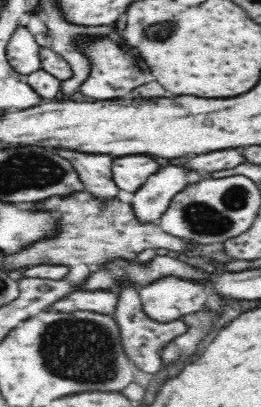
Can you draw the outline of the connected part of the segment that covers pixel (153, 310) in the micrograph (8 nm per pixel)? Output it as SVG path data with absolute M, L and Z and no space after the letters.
M160 278L144 288L139 287L144 313L158 322L173 322L188 314L204 309L210 281L205 278L196 282L194 278Z

